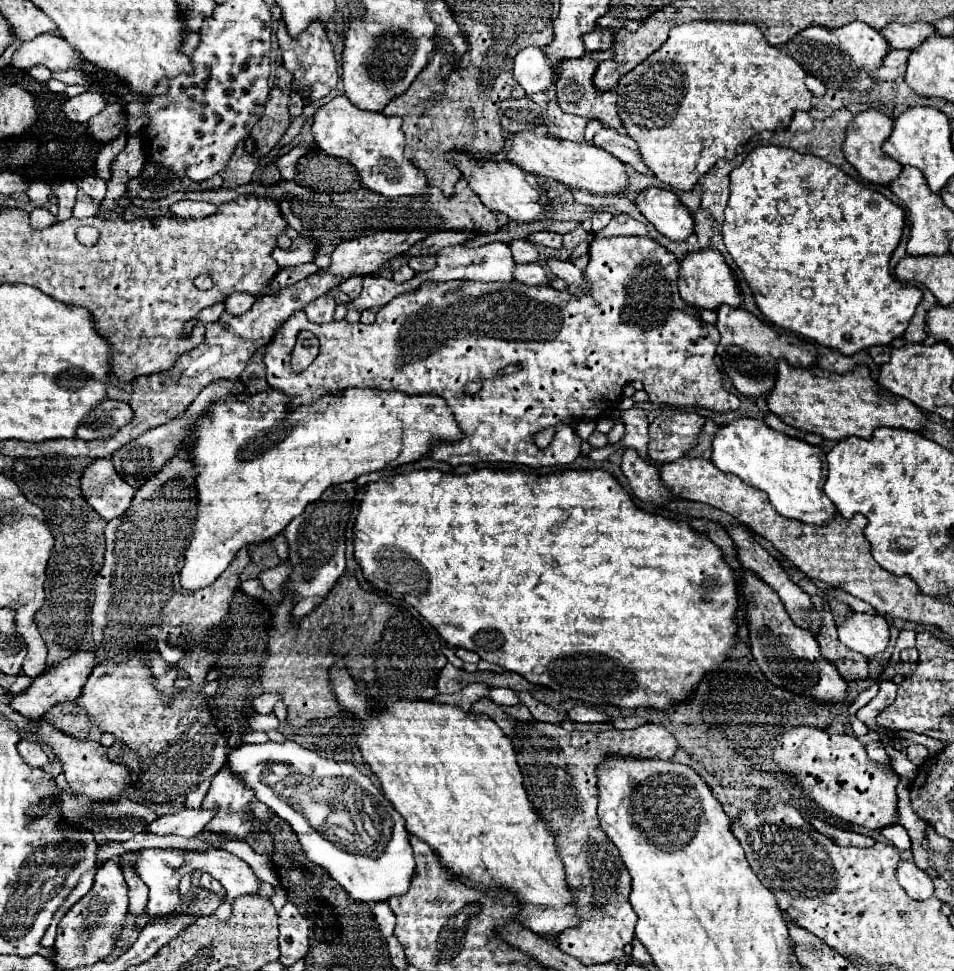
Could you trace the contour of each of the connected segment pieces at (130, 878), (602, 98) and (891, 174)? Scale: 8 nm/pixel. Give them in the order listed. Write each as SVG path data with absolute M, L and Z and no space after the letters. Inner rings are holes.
M122 867L122 869L124 869L126 883L130 887L130 913L136 917L144 915L144 909L148 903L146 885L142 883L142 879L138 879L138 875L134 875L134 871L130 871L130 867Z
M592 51L592 53L584 53L582 59L572 59L570 63L562 63L562 75L556 81L556 97L558 97L558 105L562 107L562 111L572 113L572 115L582 115L588 119L598 119L610 129L624 131L624 127L618 119L618 111L616 111L616 93L598 91L592 83L592 77L594 77L598 65L604 59L612 59L612 57L614 57L614 51Z
M868 109L864 113L858 113L848 125L850 127L846 127L846 139L844 139L842 149L844 149L844 157L848 159L848 163L852 163L856 167L860 177L870 183L878 183L878 185L888 185L892 179L896 179L898 173L902 171L902 165L898 161L890 159L882 151L882 143L892 133L892 119L876 109Z

